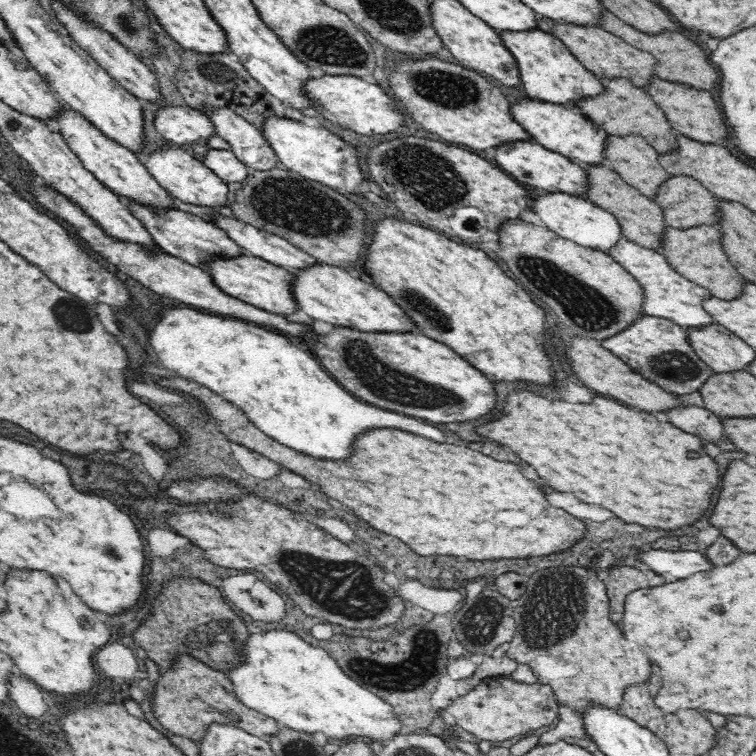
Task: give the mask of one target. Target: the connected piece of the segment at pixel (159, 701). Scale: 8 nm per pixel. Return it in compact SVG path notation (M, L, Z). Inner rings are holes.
M176 655L170 669L159 670L160 678L152 694L152 712L160 724L174 734L185 736L198 742L206 732L209 724L231 724L254 736L271 738L280 726L269 716L248 708L234 694L232 681L224 672L209 667L204 662L190 655ZM194 700L200 700L202 708Z

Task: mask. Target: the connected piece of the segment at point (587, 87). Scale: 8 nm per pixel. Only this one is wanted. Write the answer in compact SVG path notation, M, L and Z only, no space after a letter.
M528 29L499 31L499 36L517 60L520 80L524 84L527 96L531 99L574 108L578 101L596 96L604 90L599 77L584 68L569 48L552 33L546 33L541 29Z

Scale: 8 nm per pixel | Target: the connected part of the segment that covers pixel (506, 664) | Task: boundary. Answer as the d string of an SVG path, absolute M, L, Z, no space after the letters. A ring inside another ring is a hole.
M500 653L494 656L484 656L482 663L474 674L466 680L458 680L458 694L465 695L476 687L483 680L491 677L508 677L514 670L516 670L517 662L510 659L510 657L503 656Z

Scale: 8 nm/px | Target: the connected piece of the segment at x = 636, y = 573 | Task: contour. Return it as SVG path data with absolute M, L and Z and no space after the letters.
M618 566L597 575L607 588L609 618L617 625L623 620L624 603L631 592L646 587L662 586L666 582L663 575L650 568L642 572L636 568Z

